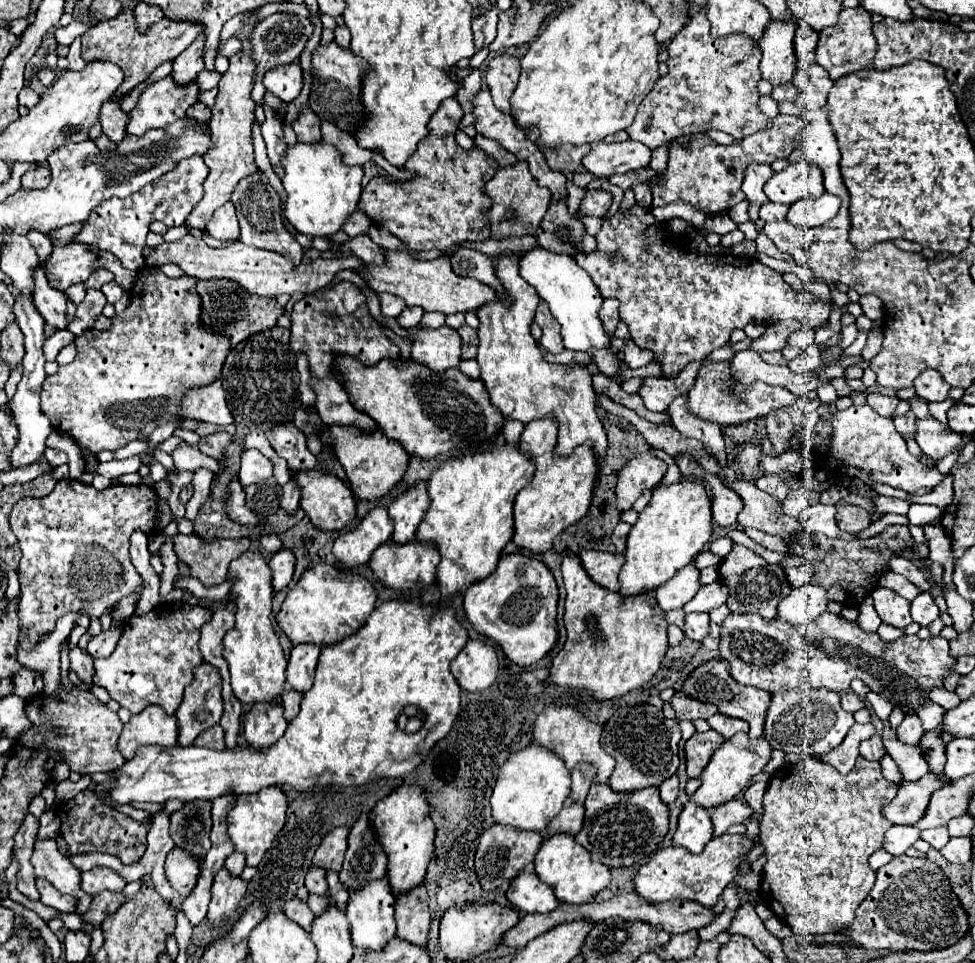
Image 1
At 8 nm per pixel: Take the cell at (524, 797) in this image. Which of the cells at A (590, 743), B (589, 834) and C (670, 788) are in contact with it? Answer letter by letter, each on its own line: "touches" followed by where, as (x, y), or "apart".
A: touches (554, 753)
B: apart
C: apart

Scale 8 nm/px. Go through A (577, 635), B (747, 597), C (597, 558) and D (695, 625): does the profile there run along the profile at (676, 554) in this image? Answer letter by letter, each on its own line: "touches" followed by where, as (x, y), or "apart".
A: touches (633, 595)
B: apart
C: touches (619, 571)
D: apart

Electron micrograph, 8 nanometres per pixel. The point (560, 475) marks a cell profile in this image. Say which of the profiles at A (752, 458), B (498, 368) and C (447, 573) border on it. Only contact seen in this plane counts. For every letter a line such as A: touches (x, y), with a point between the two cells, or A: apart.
A: apart
B: touches (556, 435)
C: touches (522, 488)

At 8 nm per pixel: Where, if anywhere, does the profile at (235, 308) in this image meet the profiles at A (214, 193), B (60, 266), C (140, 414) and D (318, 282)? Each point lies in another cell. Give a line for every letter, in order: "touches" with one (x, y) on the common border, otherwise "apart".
A: apart
B: apart
C: touches (209, 323)
D: touches (240, 285)

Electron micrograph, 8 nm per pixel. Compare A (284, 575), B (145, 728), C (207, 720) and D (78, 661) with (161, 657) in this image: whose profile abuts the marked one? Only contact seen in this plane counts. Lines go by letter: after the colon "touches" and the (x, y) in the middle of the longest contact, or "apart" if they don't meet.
A: apart
B: touches (156, 705)
C: touches (187, 685)
D: touches (93, 672)

